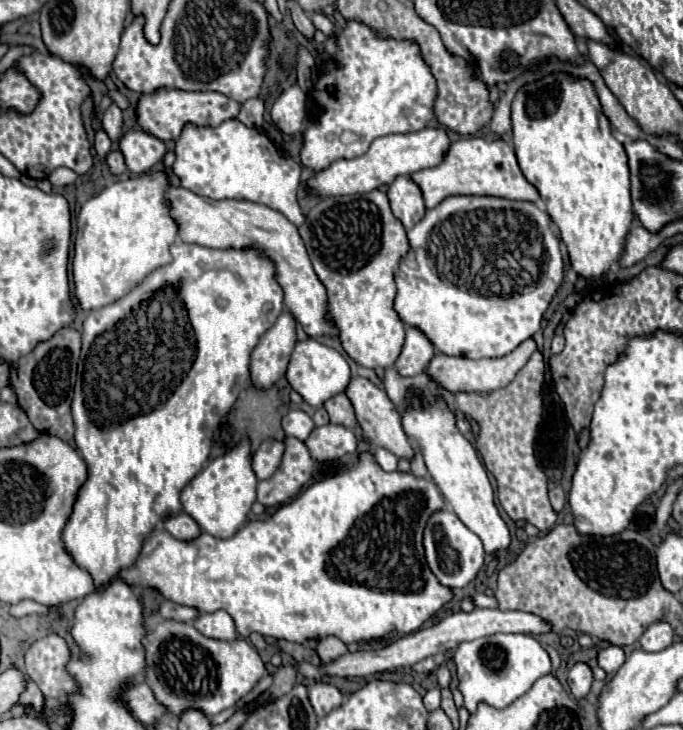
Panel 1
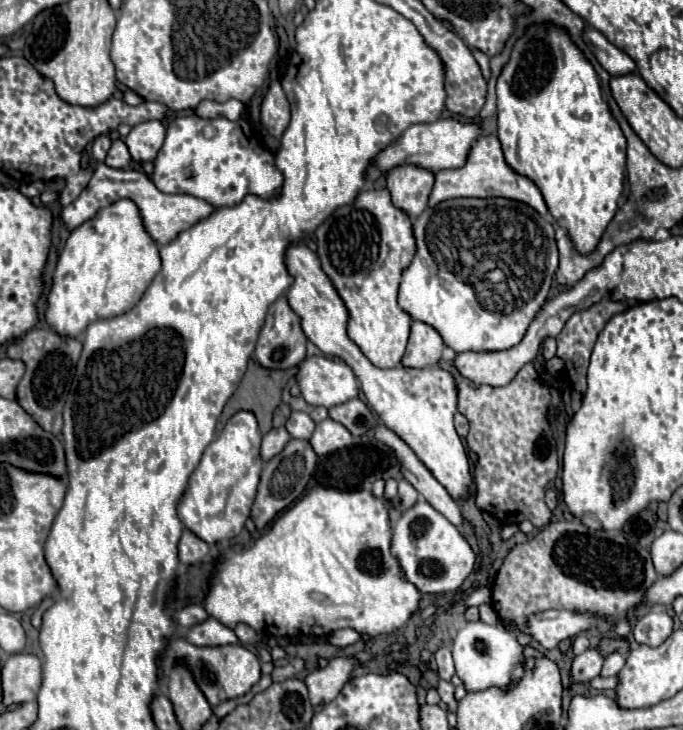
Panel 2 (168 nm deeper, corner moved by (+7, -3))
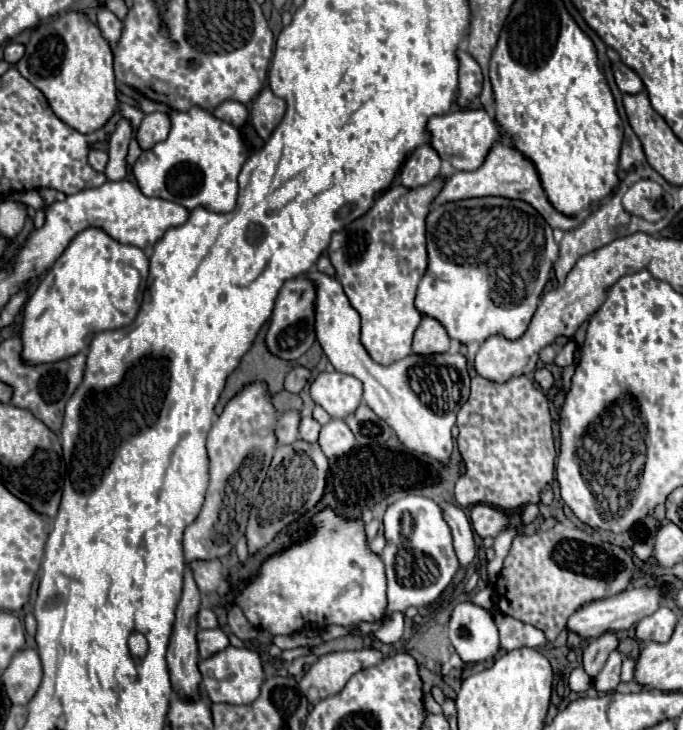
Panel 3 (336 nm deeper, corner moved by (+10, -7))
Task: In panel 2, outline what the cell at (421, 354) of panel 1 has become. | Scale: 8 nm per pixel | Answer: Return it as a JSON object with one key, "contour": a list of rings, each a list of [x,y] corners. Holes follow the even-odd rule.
{"contour":[[[413,322],[401,366],[407,366],[407,368],[435,366],[443,348],[445,344],[441,336],[431,326],[423,322]]]}

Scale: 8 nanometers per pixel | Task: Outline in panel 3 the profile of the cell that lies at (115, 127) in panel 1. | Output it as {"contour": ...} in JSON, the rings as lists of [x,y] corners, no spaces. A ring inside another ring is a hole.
{"contour":[[[92,150],[90,156],[88,156],[88,162],[90,162],[90,166],[92,166],[94,170],[104,172],[104,168],[106,168],[106,164],[108,164],[108,154],[102,152],[102,150]]]}

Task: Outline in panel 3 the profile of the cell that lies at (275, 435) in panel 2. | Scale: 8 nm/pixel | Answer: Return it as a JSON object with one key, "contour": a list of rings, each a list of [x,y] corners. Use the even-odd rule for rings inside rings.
{"contour":[[[288,410],[280,416],[276,426],[276,436],[280,444],[292,444],[298,440],[298,424],[300,424],[300,412]]]}

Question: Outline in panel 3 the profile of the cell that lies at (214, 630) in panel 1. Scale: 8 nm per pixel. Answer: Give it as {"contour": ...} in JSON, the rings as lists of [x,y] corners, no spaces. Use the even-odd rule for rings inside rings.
{"contour":[[[214,628],[214,630],[200,630],[198,632],[198,650],[200,650],[200,658],[210,658],[212,654],[224,650],[228,646],[228,636],[224,634],[222,628]]]}

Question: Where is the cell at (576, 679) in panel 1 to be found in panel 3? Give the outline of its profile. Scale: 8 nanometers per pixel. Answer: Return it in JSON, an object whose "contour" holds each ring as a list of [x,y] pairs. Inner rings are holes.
{"contour":[[[610,630],[610,632],[604,632],[602,636],[598,636],[596,640],[592,640],[592,642],[584,648],[582,666],[584,666],[584,670],[586,670],[586,674],[588,674],[590,678],[594,678],[594,676],[602,670],[608,654],[610,654],[612,650],[616,650],[616,646],[618,646],[618,636],[616,636],[616,632]]]}

